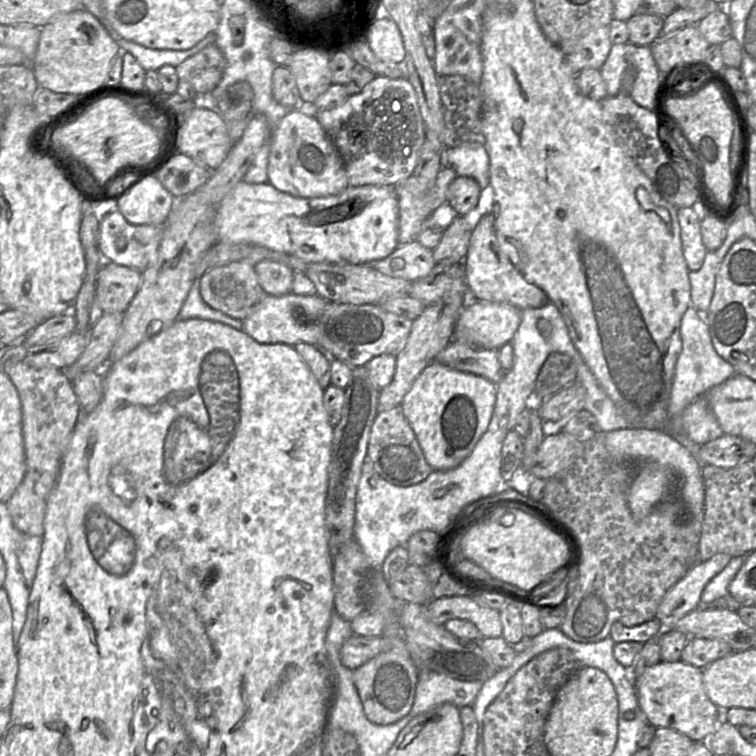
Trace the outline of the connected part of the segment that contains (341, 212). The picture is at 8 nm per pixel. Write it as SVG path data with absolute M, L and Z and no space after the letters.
M240 181L233 190L221 201L216 213L216 229L218 242L248 243L263 246L274 251L292 255L305 263L350 263L354 265L368 264L375 260L380 260L390 255L398 244L398 200L393 186L364 185L351 186L336 195L315 198L300 198L282 192L274 187L269 181L264 183L248 183Z

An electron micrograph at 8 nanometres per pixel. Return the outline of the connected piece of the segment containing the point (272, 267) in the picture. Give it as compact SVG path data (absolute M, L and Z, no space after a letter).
M264 259L255 265L255 271L261 287L267 294L281 296L292 292L294 271L289 266Z

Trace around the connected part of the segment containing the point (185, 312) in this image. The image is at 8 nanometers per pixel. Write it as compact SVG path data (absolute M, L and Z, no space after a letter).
M196 277L179 313L181 319L202 318L242 329L243 320L231 317L209 306L201 296L201 277Z

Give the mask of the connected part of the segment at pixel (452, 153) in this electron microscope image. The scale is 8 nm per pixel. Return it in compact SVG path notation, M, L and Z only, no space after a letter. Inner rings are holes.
M484 137L483 142L479 141L468 141L464 142L459 146L445 148L441 153L441 167L451 167L456 172L457 176L467 176L474 178L481 189L489 185L489 156L484 146Z

